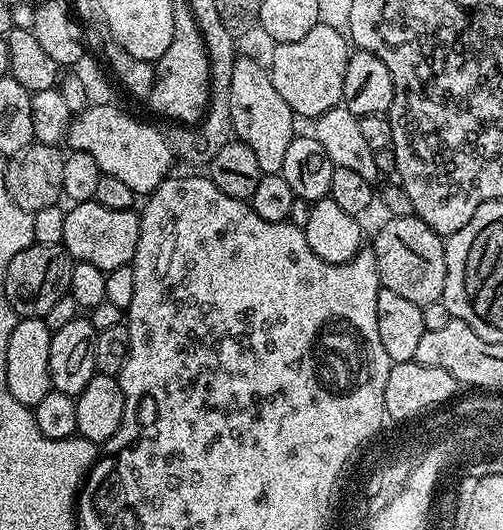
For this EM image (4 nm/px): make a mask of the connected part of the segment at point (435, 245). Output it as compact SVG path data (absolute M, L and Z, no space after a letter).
M391 216L386 220L388 222L376 232L373 243L380 287L397 292L397 296L405 296L405 300L413 300L413 304L422 307L440 301L447 275L444 239L417 217Z

